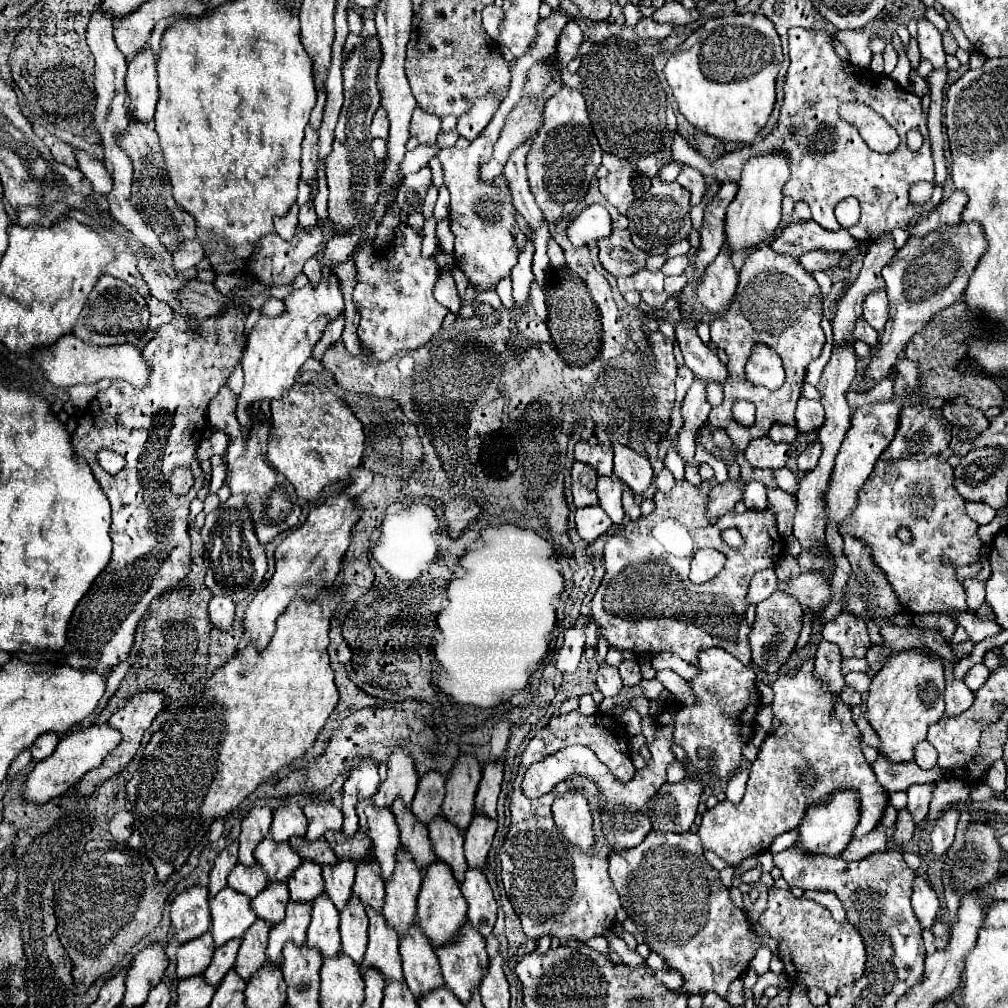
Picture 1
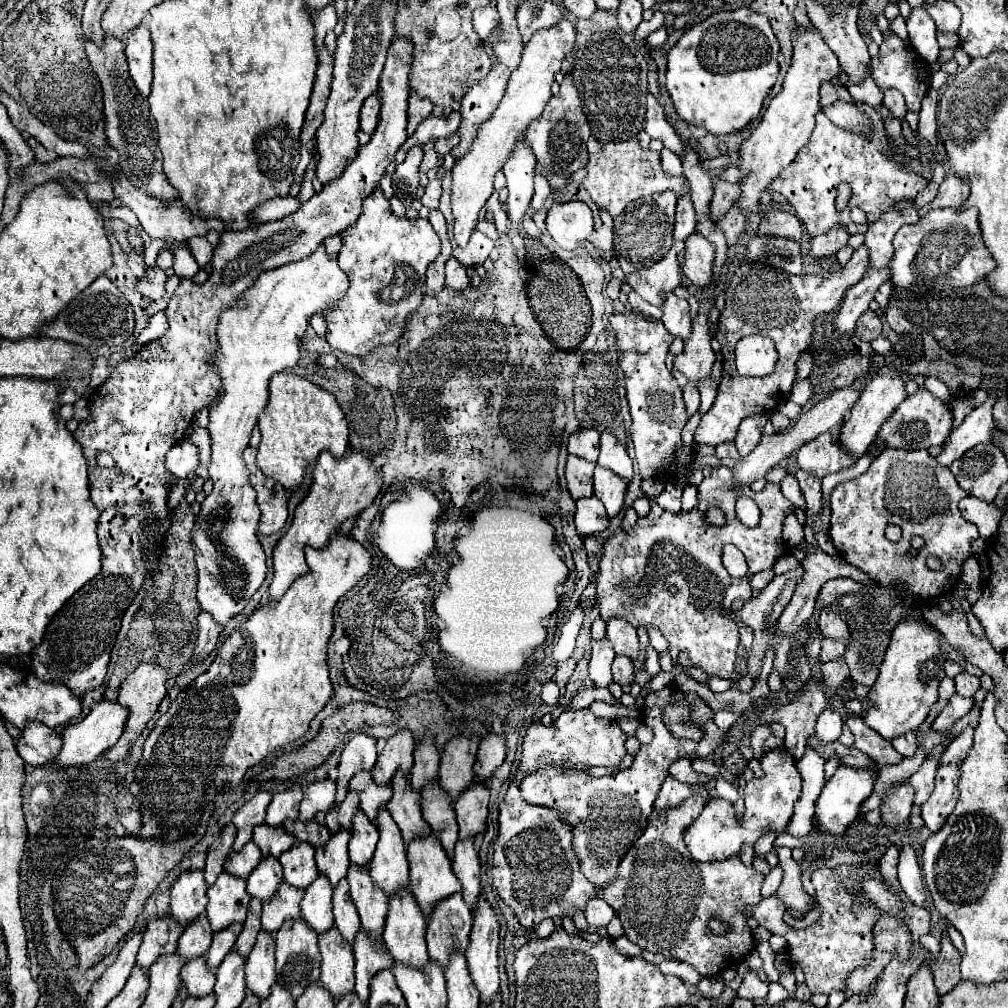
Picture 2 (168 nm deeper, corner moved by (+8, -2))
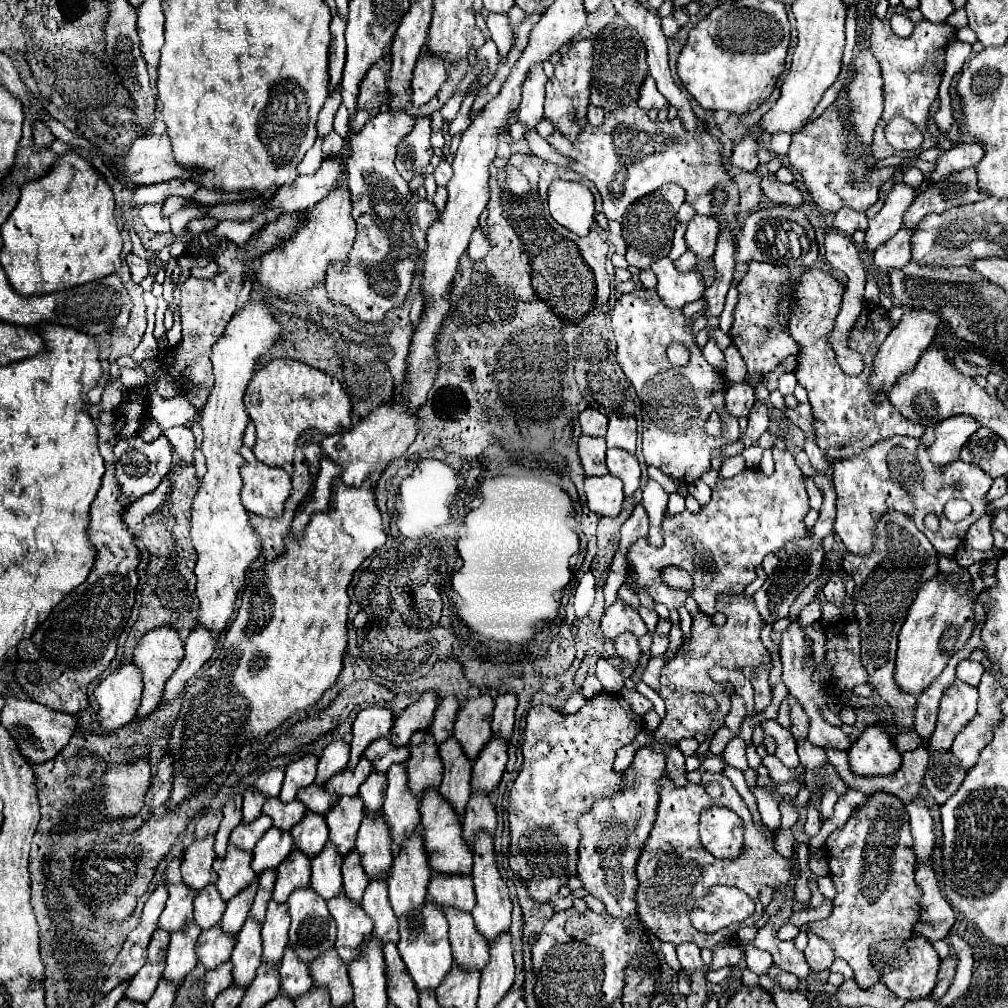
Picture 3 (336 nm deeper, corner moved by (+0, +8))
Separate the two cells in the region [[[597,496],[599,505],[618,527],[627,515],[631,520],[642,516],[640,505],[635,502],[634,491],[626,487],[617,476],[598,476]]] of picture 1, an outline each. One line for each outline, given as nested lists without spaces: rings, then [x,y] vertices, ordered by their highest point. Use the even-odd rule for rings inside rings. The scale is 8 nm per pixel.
[[[598,476],[596,490],[599,505],[609,515],[615,527],[622,523],[624,515],[626,515],[622,505],[625,486],[617,476]]]
[[[625,486],[622,496],[622,505],[624,512],[629,517],[629,519],[637,520],[642,516],[642,512],[640,505],[635,502],[635,499],[633,497],[634,491]]]

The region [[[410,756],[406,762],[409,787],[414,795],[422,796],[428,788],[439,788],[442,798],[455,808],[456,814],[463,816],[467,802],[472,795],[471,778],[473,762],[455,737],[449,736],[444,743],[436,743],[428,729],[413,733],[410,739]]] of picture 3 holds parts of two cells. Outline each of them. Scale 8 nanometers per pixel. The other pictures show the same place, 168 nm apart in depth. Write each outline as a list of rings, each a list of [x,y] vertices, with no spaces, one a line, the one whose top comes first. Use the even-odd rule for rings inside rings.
[[[428,729],[413,733],[410,739],[410,756],[406,762],[409,787],[414,795],[422,796],[428,788],[439,788],[444,765],[439,755],[438,743]]]
[[[449,736],[438,744],[439,755],[444,765],[443,780],[439,792],[446,802],[455,808],[456,814],[463,816],[467,802],[472,795],[471,778],[473,762],[455,737]]]

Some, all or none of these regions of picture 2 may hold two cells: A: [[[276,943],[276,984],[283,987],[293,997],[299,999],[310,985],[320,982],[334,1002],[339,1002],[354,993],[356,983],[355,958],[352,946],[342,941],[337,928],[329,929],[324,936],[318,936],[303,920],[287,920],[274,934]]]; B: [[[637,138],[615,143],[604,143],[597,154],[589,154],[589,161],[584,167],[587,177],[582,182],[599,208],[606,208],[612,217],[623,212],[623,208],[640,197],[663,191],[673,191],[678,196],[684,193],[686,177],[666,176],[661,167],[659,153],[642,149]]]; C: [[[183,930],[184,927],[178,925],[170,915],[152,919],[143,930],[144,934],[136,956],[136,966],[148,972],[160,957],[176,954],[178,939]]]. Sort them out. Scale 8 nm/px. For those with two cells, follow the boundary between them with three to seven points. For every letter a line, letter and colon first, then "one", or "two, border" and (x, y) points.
A: two, border (318, 936), (317, 948), (320, 955), (320, 981)
B: one
C: one

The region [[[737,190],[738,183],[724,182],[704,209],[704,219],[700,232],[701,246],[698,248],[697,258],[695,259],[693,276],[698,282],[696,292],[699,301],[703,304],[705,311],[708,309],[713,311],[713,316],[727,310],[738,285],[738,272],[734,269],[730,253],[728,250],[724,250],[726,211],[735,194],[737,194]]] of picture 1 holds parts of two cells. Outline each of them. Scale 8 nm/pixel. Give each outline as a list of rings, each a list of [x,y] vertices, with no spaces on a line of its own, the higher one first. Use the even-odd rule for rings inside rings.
[[[724,182],[724,184],[715,193],[713,199],[707,203],[704,209],[704,219],[700,232],[700,244],[697,258],[695,259],[695,268],[693,276],[700,282],[703,277],[705,268],[712,263],[724,250],[726,243],[725,218],[726,211],[737,194],[738,183]]]
[[[722,250],[717,254],[717,258],[713,259],[712,263],[705,268],[703,277],[697,284],[697,296],[701,304],[703,304],[705,311],[713,311],[713,316],[727,310],[733,295],[735,295],[736,287],[738,285],[738,272],[734,269],[733,262],[728,250]]]

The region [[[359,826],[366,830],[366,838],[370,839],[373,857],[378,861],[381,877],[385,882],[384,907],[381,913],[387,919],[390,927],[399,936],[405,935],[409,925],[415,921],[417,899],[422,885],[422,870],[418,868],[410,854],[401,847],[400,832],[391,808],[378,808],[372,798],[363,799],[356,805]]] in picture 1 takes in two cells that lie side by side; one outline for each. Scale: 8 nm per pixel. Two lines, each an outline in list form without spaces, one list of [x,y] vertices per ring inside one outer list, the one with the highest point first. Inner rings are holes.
[[[372,798],[356,805],[359,826],[366,830],[373,857],[378,861],[381,877],[388,882],[396,867],[397,849],[401,847],[400,832],[391,808],[378,808]]]
[[[402,847],[397,849],[396,867],[385,882],[384,907],[380,910],[399,936],[405,935],[409,925],[417,919],[422,872],[406,850]]]

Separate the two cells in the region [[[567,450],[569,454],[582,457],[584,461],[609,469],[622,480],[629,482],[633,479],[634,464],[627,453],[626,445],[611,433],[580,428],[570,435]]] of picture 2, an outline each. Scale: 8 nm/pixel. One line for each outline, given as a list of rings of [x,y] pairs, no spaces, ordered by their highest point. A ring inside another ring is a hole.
[[[582,429],[572,433],[568,440],[569,454],[596,463],[600,453],[600,433],[595,429]]]
[[[600,433],[600,453],[597,464],[625,481],[633,479],[633,461],[627,453],[626,445],[611,433]]]

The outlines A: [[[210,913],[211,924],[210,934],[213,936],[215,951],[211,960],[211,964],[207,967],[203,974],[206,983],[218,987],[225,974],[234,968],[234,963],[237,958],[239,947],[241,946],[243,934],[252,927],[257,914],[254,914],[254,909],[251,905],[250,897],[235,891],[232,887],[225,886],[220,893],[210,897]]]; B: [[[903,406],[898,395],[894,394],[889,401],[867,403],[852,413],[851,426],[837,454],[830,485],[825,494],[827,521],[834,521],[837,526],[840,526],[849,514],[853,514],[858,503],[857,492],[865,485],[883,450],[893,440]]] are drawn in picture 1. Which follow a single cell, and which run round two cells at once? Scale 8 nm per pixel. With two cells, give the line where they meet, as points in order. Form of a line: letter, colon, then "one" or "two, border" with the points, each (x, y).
A: two, border (241, 938), (231, 938), (216, 948)
B: one

